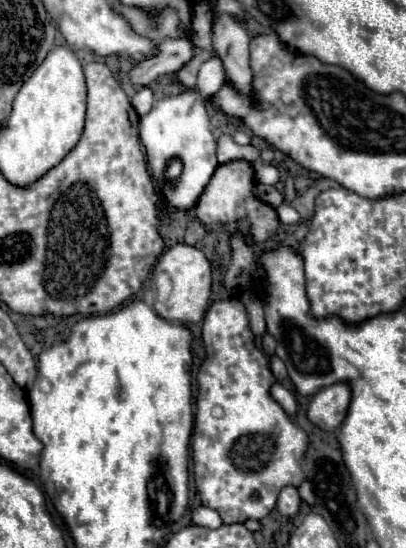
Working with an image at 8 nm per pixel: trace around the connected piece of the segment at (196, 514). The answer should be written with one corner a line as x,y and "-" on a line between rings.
198,507
192,511
192,521
196,525
202,525
202,527
208,527
208,529
218,529
222,525
222,519
220,515
214,511
214,509
208,509
208,507

